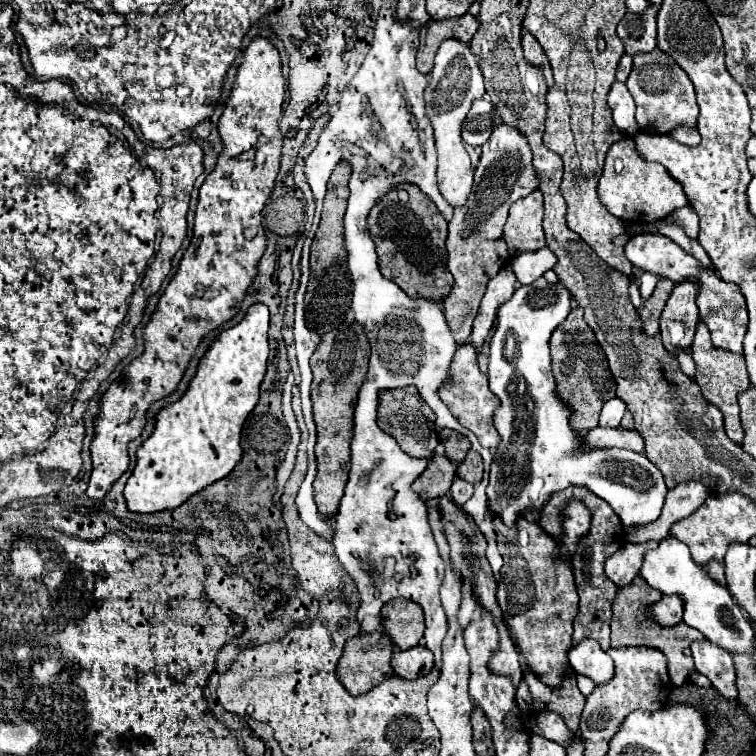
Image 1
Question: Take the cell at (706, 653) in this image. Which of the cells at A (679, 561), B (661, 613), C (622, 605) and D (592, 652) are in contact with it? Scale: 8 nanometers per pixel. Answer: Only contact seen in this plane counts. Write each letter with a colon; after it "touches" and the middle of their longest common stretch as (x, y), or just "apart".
A: touches (718, 645)
B: apart
C: touches (695, 641)
D: apart

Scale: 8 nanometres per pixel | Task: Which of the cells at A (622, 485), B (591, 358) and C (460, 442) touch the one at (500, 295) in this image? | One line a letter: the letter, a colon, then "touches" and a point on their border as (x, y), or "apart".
A: touches (503, 303)
B: apart
C: apart

